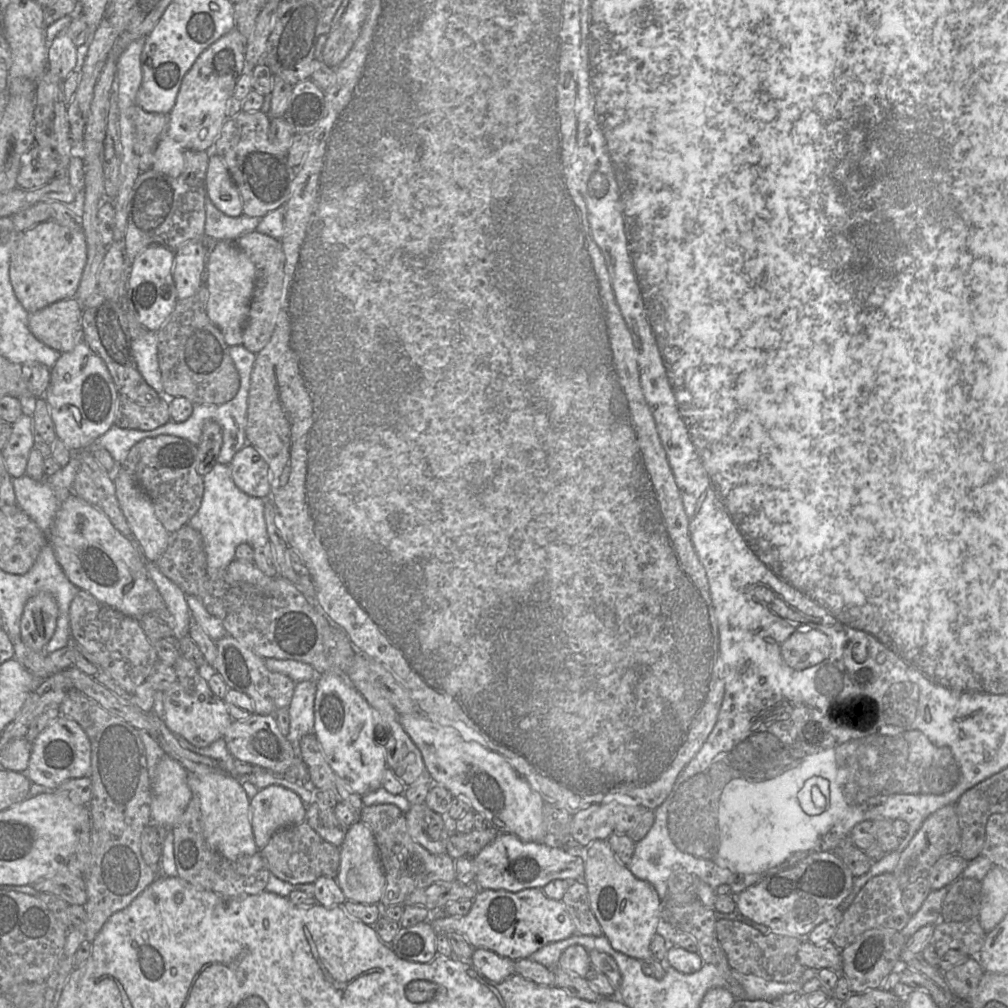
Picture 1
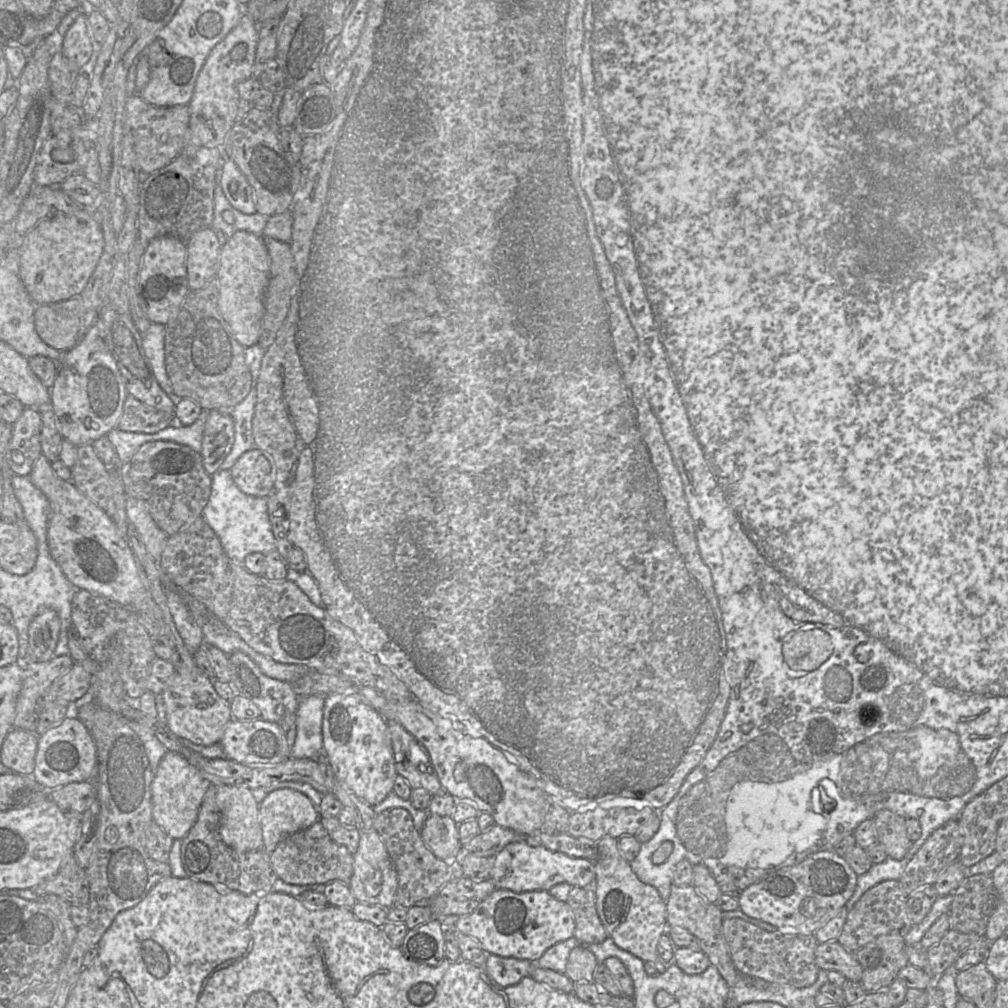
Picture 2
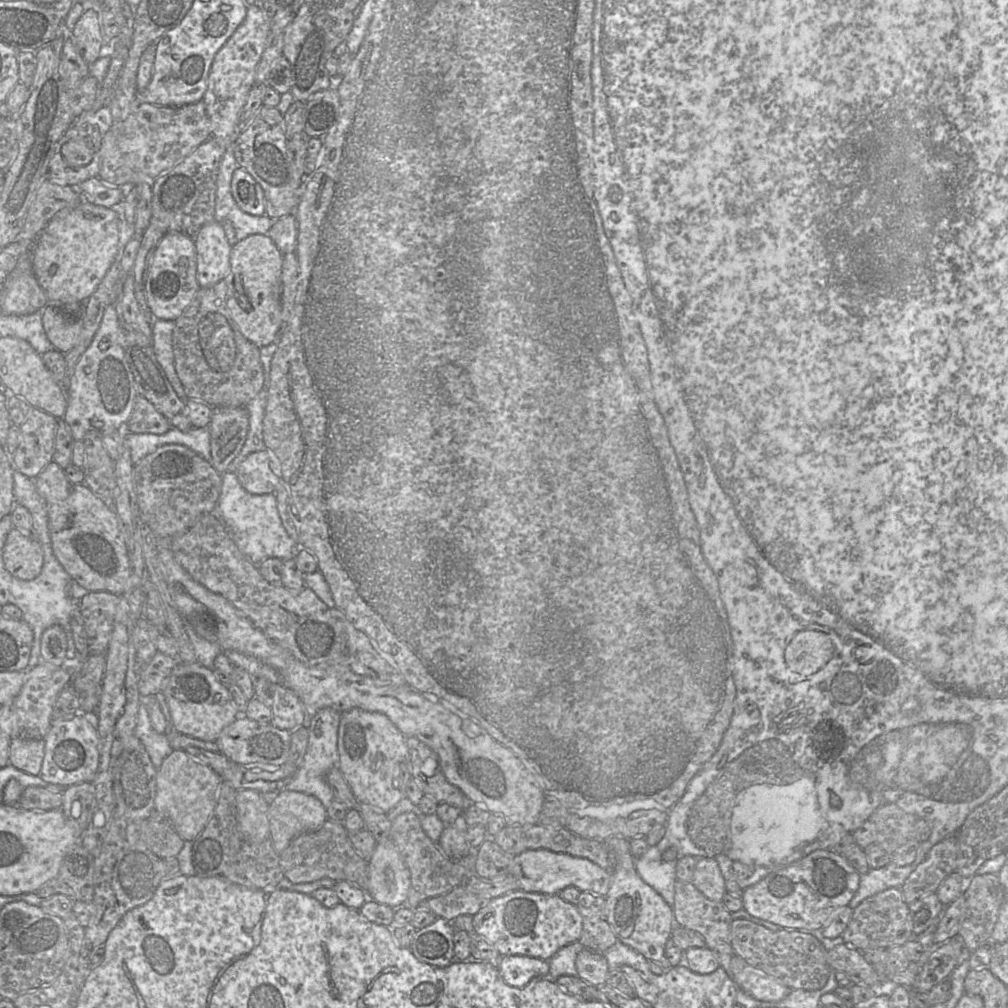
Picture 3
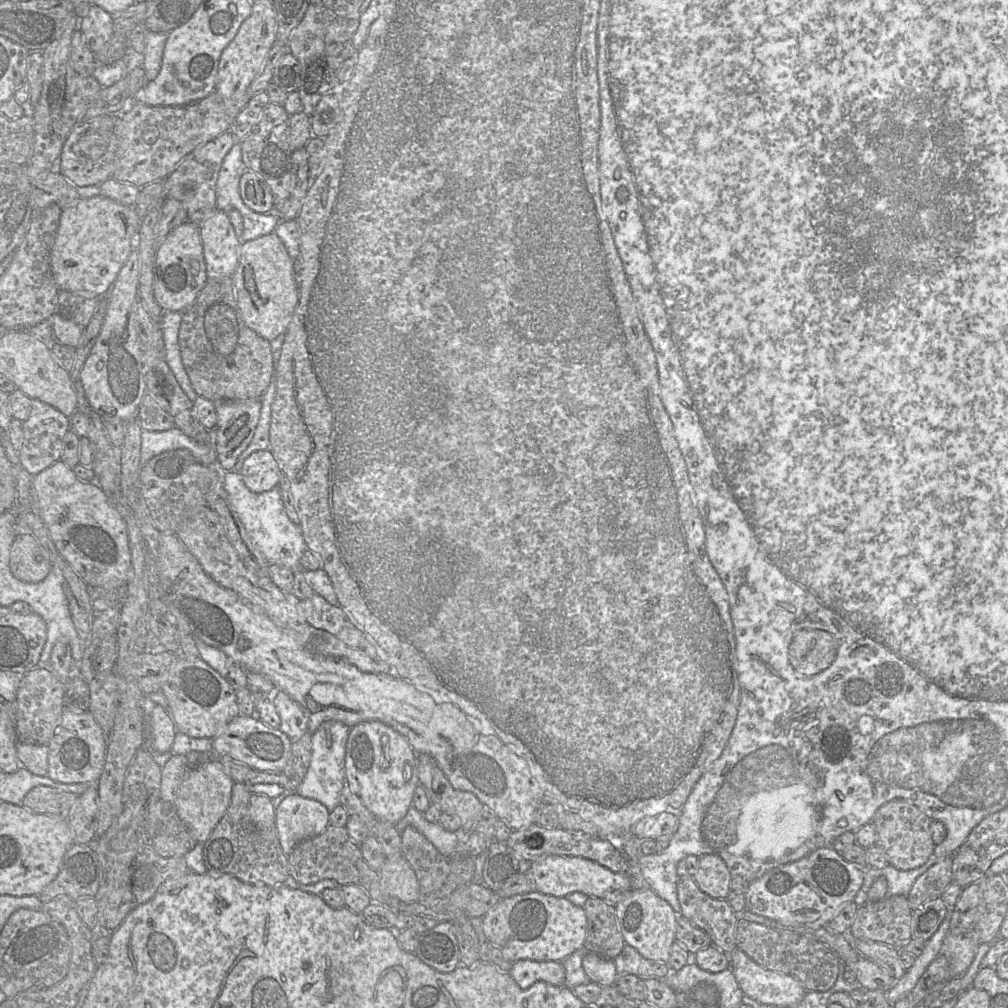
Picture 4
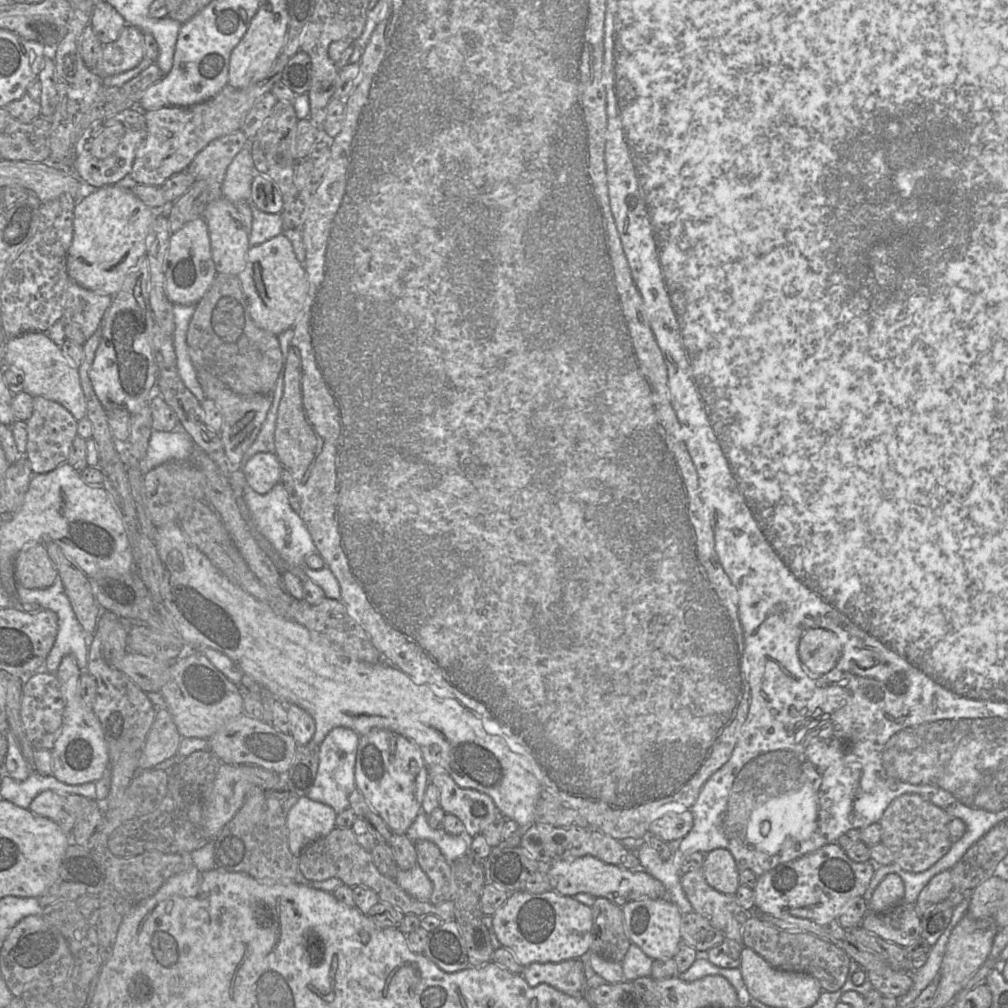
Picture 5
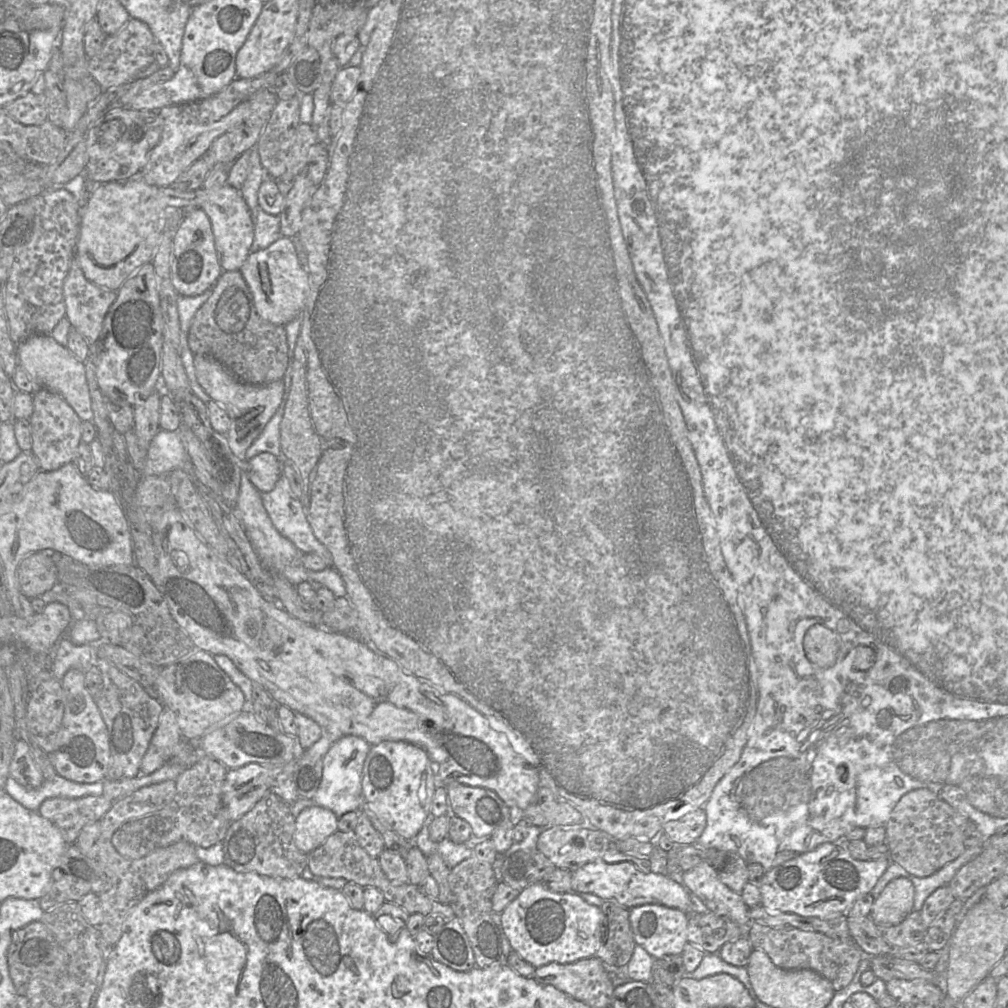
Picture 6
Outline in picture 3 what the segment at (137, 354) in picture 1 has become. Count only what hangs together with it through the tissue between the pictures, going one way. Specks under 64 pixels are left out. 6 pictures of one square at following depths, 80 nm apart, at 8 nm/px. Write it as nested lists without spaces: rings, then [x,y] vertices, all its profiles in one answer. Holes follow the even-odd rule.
[[[154,319],[152,323],[152,347],[156,359],[163,368],[165,375],[181,400],[189,400],[176,374],[172,348],[172,332],[175,322],[172,320]]]

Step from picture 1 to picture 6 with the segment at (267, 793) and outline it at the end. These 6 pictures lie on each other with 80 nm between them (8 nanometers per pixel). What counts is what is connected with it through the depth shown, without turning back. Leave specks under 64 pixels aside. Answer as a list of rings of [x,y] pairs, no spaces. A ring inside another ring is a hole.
[[[311,805],[296,817],[295,845],[300,851],[309,854],[337,830],[338,817],[334,812]]]

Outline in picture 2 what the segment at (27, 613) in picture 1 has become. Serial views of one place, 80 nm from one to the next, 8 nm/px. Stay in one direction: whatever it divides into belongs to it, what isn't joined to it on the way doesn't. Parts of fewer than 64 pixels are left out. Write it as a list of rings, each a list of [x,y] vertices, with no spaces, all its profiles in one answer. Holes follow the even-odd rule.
[[[41,608],[28,627],[30,655],[37,661],[47,661],[54,656],[59,639],[60,619],[50,608]]]

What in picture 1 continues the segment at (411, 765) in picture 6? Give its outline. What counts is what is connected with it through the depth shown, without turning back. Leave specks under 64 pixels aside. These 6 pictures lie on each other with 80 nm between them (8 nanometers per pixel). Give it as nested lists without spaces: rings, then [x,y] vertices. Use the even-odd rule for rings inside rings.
[[[325,673],[322,675],[318,675],[316,681],[316,693],[315,693],[315,702],[314,702],[314,730],[313,734],[316,736],[322,750],[326,761],[330,768],[334,771],[334,773],[348,786],[354,793],[363,796],[369,792],[375,791],[382,787],[382,777],[386,764],[386,749],[384,746],[379,743],[378,731],[376,735],[376,721],[375,721],[375,713],[372,708],[365,700],[365,698],[348,682],[347,679],[332,673]]]

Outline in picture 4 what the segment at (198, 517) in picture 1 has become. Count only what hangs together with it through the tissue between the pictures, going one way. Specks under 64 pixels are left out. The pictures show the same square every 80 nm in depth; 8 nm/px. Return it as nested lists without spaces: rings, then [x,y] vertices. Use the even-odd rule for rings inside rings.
[[[225,471],[222,475],[222,484],[227,492],[231,511],[243,524],[254,545],[270,564],[286,567],[293,572],[302,570],[301,557],[308,548],[300,526],[293,523],[285,511],[279,488],[254,493],[244,484],[239,471]]]

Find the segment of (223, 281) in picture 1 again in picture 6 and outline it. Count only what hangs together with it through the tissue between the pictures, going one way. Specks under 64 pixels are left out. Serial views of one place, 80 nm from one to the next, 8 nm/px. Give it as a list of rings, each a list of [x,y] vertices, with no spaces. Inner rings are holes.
[[[282,236],[269,247],[250,252],[240,271],[253,295],[257,313],[262,319],[284,326],[300,316],[309,294],[309,278],[290,238]]]

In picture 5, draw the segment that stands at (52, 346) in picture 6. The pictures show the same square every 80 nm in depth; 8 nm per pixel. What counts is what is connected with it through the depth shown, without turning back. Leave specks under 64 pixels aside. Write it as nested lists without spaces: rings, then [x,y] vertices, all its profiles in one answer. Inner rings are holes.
[[[27,332],[7,338],[4,363],[23,373],[23,391],[31,396],[42,396],[65,407],[79,421],[86,417],[87,404],[81,387],[78,369],[63,355],[59,346],[44,332]]]

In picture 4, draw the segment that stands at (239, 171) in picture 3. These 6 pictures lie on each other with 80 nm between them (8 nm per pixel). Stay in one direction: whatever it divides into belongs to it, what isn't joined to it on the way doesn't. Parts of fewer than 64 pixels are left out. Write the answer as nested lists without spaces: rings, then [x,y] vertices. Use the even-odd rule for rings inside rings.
[[[247,170],[239,181],[239,193],[243,203],[258,213],[273,213],[274,200],[271,189],[257,173]]]

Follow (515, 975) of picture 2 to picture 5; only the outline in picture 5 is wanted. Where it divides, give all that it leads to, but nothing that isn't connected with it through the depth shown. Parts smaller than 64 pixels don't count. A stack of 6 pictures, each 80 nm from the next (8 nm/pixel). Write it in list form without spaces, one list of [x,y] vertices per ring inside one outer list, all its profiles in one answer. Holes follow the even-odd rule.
[[[581,959],[531,963],[524,967],[521,976],[531,987],[548,985],[572,997],[583,997],[587,989]]]

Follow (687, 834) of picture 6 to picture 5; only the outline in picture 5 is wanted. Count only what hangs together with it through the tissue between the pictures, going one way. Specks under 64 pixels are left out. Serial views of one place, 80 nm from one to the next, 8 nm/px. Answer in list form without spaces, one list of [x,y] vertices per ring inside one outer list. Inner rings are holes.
[[[691,811],[668,812],[649,826],[649,835],[663,841],[682,840],[693,827]]]

